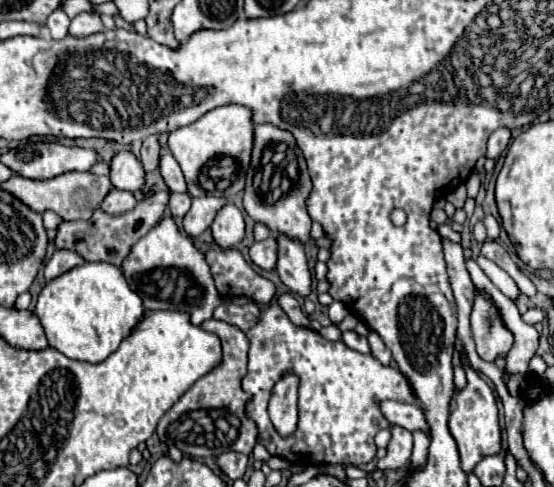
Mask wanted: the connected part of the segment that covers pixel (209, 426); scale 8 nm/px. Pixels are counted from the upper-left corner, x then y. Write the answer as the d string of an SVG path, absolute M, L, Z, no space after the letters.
M209 319L201 325L203 329L215 333L221 339L223 363L215 367L209 375L201 377L159 421L157 435L165 445L175 445L187 457L217 457L225 451L251 453L259 443L259 431L255 421L247 417L245 407L249 395L241 389L241 379L247 375L247 337L239 327L231 327L219 319Z

